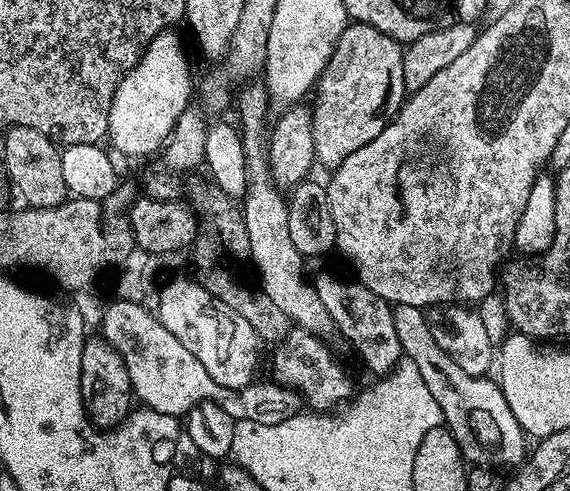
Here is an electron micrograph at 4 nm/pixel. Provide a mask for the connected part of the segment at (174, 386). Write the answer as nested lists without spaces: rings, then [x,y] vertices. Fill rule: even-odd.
[[[118,297],[114,298],[113,301],[114,303],[101,315],[100,334],[123,357],[133,382],[134,396],[140,402],[142,399],[145,402],[142,404],[148,410],[185,417],[197,403],[213,400],[223,410],[226,410],[235,421],[247,419],[263,421],[264,423],[277,423],[280,419],[289,419],[292,415],[296,415],[302,410],[303,400],[301,396],[297,392],[292,391],[290,387],[282,387],[276,381],[268,381],[269,383],[254,381],[245,387],[240,387],[238,391],[232,391],[223,385],[219,385],[215,381],[215,377],[211,377],[211,373],[207,373],[207,369],[203,369],[203,364],[199,361],[199,357],[195,357],[195,353],[191,353],[191,349],[187,349],[187,345],[183,345],[183,341],[179,341],[179,337],[175,337],[175,333],[167,330],[152,310],[144,311],[147,309],[142,304],[132,303],[129,300],[123,300]]]

